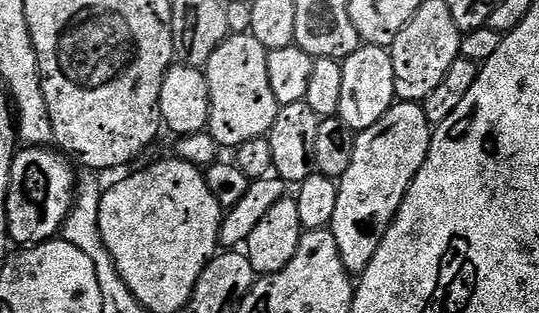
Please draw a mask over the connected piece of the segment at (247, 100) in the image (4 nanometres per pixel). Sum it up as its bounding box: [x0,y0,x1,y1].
[203,32,279,148]

